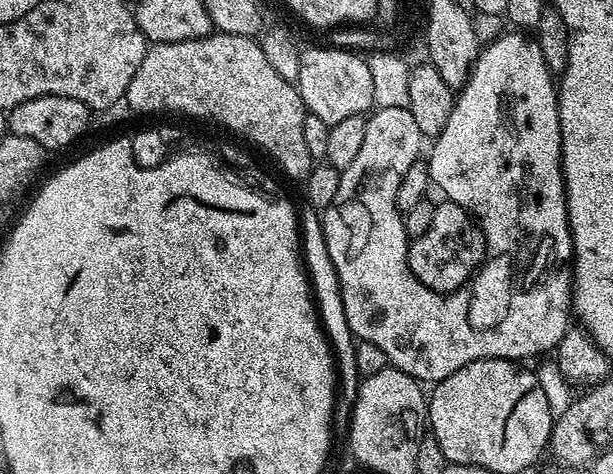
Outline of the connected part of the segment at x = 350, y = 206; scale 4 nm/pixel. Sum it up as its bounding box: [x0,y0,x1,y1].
[321,107,573,384]

